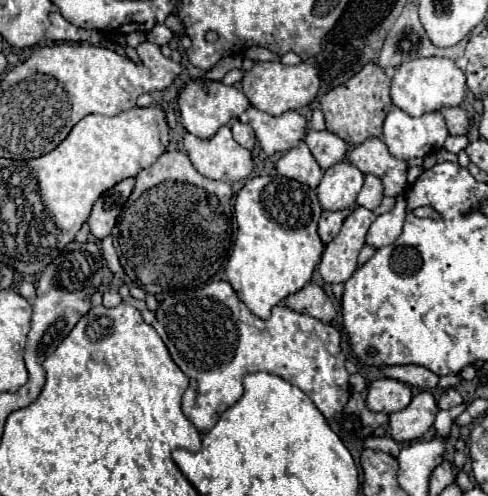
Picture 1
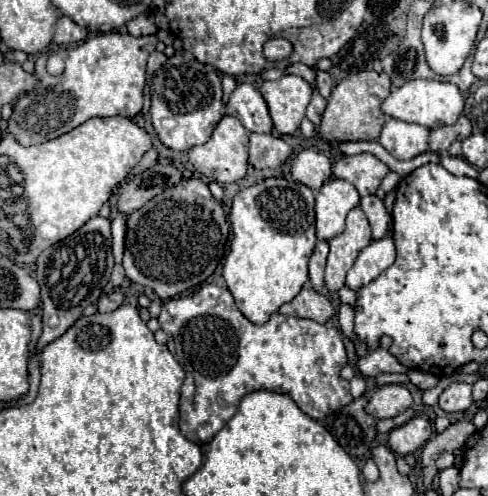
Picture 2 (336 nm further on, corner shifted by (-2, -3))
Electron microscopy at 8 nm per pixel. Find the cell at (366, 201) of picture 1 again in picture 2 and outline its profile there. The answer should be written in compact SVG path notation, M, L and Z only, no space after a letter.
M363 196L361 198L361 210L365 212L365 216L371 224L373 238L383 238L389 222L391 222L391 214L387 212L383 200L377 196Z

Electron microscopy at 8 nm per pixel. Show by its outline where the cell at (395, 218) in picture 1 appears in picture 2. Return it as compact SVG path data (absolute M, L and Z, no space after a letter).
M387 232L379 240L371 240L363 252L359 252L353 268L347 272L345 284L351 290L359 290L361 286L375 280L385 268L389 268L395 262L395 242L393 234Z

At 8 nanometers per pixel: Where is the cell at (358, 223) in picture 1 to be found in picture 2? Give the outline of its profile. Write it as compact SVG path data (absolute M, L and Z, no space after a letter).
M361 208L347 214L347 228L329 240L329 256L325 266L325 286L339 290L345 286L345 274L351 270L357 254L371 242L371 228Z

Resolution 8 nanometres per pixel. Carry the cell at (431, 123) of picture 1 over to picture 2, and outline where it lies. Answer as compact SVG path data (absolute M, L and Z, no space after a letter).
M389 118L383 124L379 142L397 160L411 160L429 150L429 130L419 124Z

